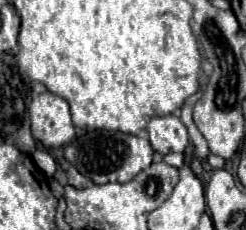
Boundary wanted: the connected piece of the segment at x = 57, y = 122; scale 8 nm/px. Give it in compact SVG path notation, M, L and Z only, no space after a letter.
M53 92L37 94L29 106L29 114L33 136L45 148L59 148L73 140L75 128L65 98Z

